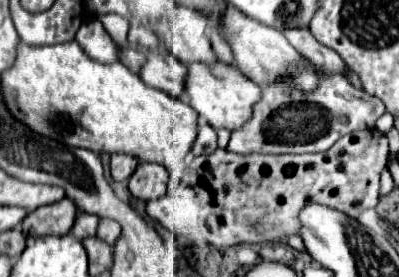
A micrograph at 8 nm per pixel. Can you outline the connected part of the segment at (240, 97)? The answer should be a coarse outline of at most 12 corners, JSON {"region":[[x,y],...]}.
{"region":[[189,62],[185,96],[213,128],[239,128],[261,86],[239,68]]}

